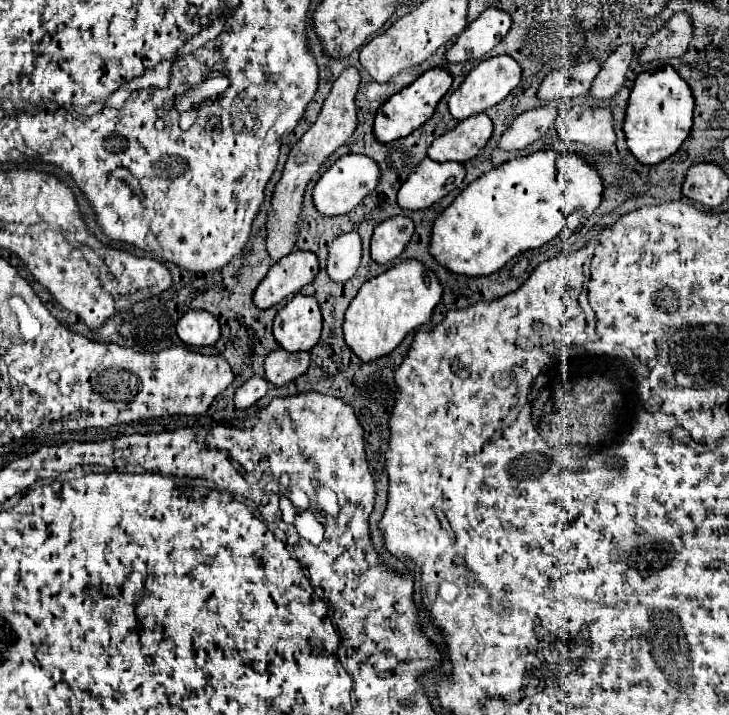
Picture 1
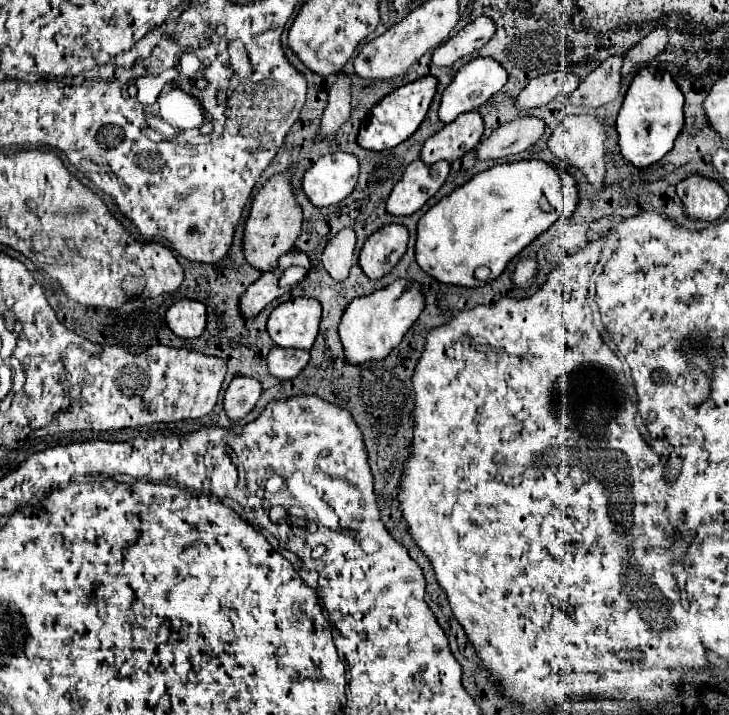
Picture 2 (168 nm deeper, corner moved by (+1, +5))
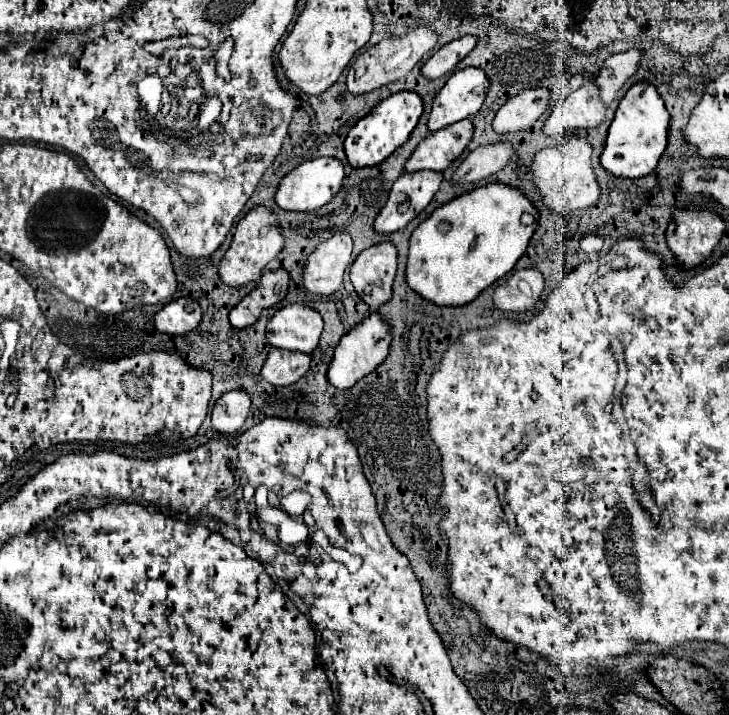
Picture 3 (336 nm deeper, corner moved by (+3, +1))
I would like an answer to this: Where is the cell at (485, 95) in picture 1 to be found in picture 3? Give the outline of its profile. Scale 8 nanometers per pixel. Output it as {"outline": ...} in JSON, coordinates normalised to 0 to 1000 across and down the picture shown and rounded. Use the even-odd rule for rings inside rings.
{"outline":[[[657,95],[624,98],[599,129],[588,159],[588,182],[599,185],[616,173],[646,165],[657,157],[671,126],[671,112]]]}

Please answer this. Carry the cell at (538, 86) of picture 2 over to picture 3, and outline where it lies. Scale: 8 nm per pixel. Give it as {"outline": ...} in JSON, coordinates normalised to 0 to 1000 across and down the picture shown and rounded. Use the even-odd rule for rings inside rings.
{"outline":[[[734,123],[698,137],[676,165],[676,182],[682,187],[715,185],[728,179],[734,168],[748,157],[753,140],[753,126]]]}

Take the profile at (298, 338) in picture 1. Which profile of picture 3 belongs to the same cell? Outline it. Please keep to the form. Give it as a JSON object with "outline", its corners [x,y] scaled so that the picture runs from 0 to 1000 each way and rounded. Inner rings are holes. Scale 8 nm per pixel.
{"outline":[[[394,425],[366,450],[366,478],[377,487],[427,495],[443,464],[440,439],[416,425]]]}

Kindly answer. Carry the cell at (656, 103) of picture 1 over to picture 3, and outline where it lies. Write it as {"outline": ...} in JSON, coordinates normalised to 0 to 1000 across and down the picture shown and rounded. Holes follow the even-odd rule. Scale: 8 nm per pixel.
{"outline":[[[868,117],[844,154],[844,165],[835,176],[830,207],[824,215],[824,232],[849,249],[879,249],[888,246],[904,227],[915,207],[918,157],[896,117]]]}

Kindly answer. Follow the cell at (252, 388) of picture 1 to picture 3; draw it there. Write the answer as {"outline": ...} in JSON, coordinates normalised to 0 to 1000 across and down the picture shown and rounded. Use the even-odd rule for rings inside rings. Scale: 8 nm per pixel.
{"outline":[[[317,545],[306,551],[289,573],[289,601],[298,607],[325,604],[344,576],[344,557],[339,548]]]}

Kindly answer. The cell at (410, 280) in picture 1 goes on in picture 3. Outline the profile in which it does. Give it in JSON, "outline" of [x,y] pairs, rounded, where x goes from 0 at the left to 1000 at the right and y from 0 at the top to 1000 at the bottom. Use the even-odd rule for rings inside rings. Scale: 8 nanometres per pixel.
{"outline":[[[514,436],[506,439],[495,453],[490,453],[490,459],[484,459],[481,464],[476,464],[476,470],[468,473],[449,517],[449,534],[465,545],[481,543],[490,531],[512,520],[512,515],[517,515],[531,501],[534,481],[536,481],[534,456],[520,445],[520,439]]]}

